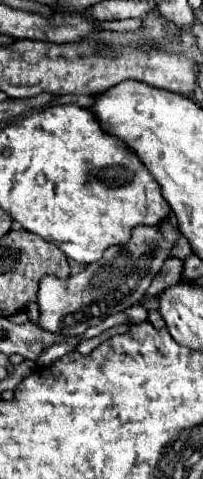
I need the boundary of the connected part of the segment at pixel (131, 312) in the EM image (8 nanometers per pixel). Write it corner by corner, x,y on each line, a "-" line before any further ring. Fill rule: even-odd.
136,305
136,307
130,307
130,309
126,311
126,315
130,317
132,323
142,323
142,321
148,319
148,309
142,307
142,305

